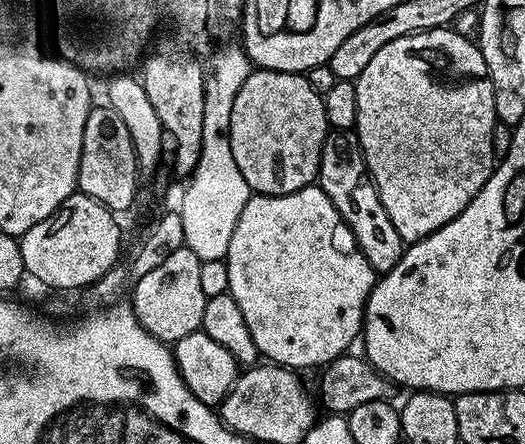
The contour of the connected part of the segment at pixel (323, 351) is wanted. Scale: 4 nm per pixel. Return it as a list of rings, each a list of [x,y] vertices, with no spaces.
[[[313,183],[294,191],[290,195],[278,195],[277,197],[266,197],[253,195],[242,207],[242,215],[238,215],[238,227],[234,227],[234,235],[230,238],[230,247],[227,255],[228,263],[228,292],[232,294],[234,303],[238,303],[242,315],[246,319],[246,327],[250,327],[250,336],[258,347],[261,358],[267,359],[271,364],[279,365],[293,371],[300,369],[312,369],[329,365],[334,359],[345,356],[352,344],[357,344],[364,328],[364,308],[368,302],[370,291],[376,285],[378,274],[370,267],[366,255],[362,255],[360,248],[356,246],[354,235],[350,227],[340,219],[340,212],[330,203],[326,191],[319,184]]]

